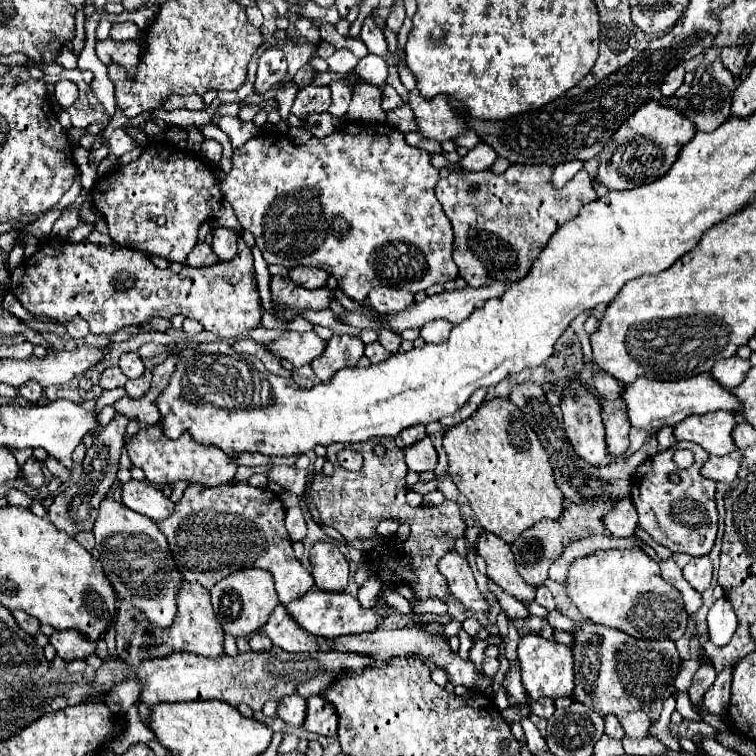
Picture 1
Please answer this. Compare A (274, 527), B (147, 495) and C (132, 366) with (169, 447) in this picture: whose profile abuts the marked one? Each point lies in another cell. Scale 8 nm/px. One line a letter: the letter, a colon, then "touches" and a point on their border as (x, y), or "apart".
A: touches (210, 487)
B: touches (153, 484)
C: apart

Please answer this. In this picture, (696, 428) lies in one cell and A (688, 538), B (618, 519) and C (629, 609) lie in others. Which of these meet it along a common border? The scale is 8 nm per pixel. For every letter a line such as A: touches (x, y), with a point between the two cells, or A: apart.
A: touches (694, 443)
B: apart
C: apart

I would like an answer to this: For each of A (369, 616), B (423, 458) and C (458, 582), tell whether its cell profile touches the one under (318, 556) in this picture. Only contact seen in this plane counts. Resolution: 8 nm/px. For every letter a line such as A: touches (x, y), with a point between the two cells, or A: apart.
A: touches (327, 590)
B: apart
C: apart

